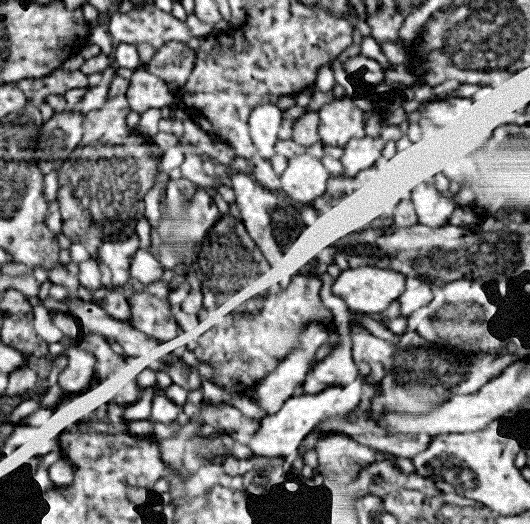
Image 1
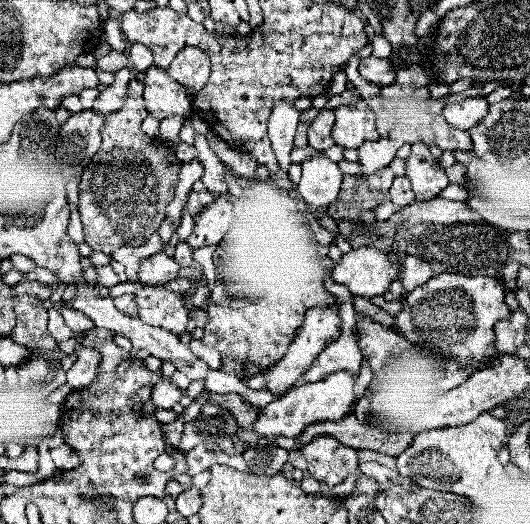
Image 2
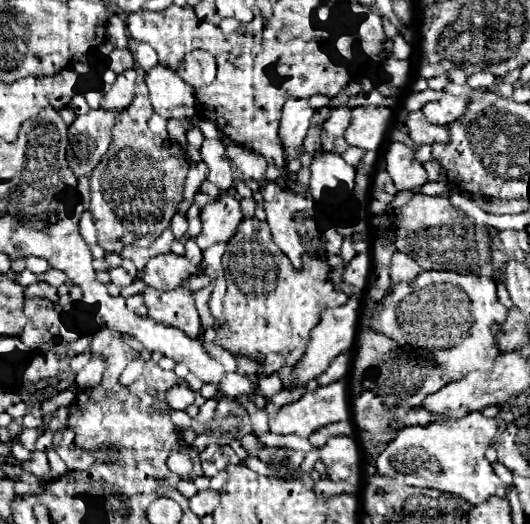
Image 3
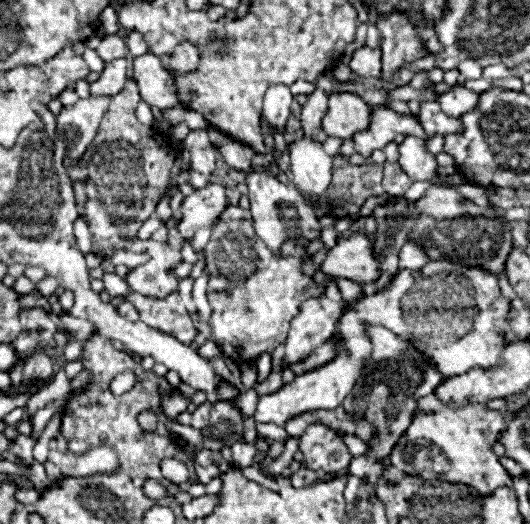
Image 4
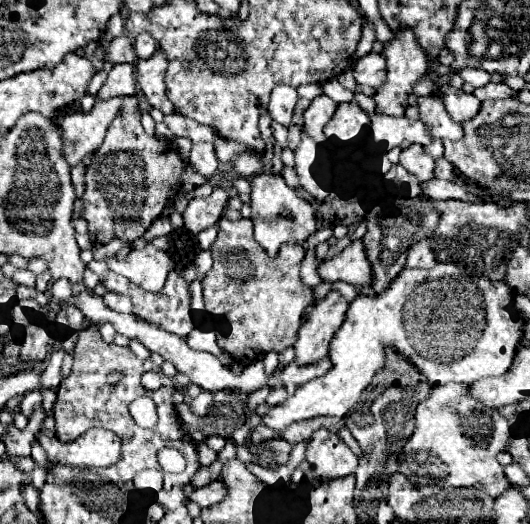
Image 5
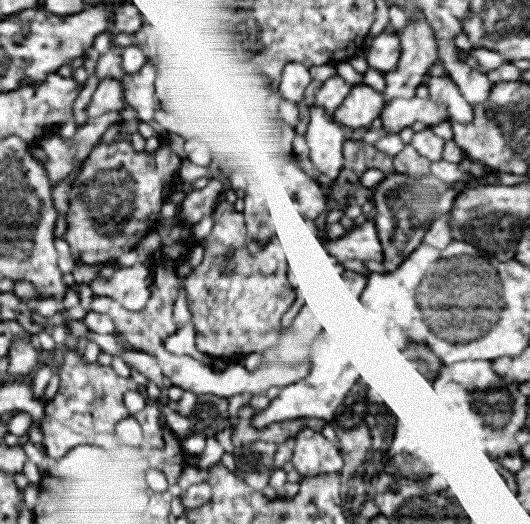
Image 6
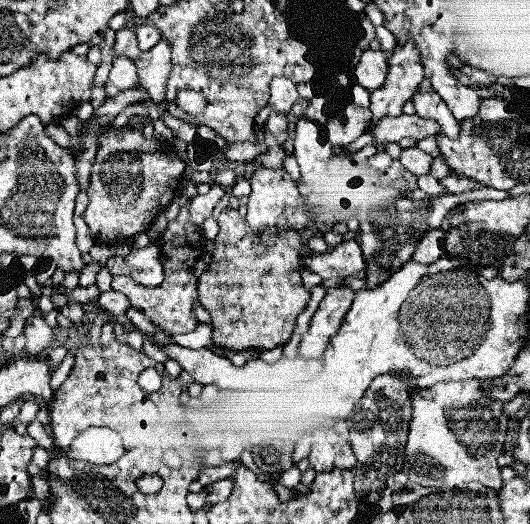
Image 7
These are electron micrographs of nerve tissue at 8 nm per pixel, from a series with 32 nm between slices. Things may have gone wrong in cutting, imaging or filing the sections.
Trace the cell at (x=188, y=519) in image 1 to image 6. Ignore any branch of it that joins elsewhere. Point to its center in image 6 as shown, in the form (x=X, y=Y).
(x=197, y=495)

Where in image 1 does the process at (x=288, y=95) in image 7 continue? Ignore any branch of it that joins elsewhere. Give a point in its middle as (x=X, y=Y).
(x=265, y=120)

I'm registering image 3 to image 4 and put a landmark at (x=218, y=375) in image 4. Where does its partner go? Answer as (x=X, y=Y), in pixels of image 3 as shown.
(x=226, y=368)

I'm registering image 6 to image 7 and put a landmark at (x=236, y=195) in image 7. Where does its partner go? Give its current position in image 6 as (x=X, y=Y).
(x=233, y=188)

